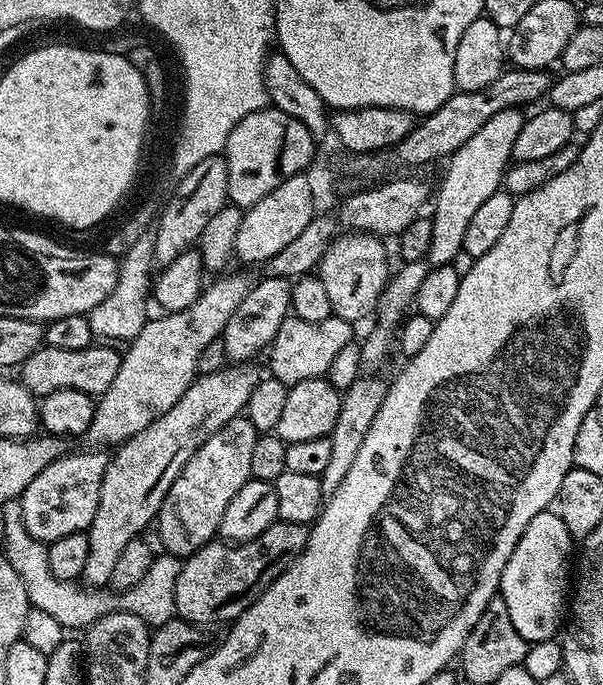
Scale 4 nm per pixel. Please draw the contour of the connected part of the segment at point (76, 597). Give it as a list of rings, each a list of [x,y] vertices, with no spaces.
[[[19,499],[9,500],[2,510],[6,514],[6,538],[2,542],[2,554],[8,559],[10,566],[14,566],[14,574],[22,578],[22,586],[26,586],[28,602],[32,608],[42,610],[42,614],[50,614],[50,618],[54,618],[65,630],[87,630],[98,618],[113,611],[111,591],[93,590],[71,580],[56,580],[54,574],[50,574],[48,549],[41,540],[34,538],[26,530]]]

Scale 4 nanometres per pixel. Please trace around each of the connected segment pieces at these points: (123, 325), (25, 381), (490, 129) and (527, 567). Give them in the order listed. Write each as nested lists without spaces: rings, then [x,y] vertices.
[[[149,229],[119,259],[118,282],[115,283],[114,290],[94,310],[87,313],[93,337],[97,339],[108,338],[110,340],[107,341],[110,342],[116,342],[112,340],[130,342],[141,333],[142,326],[147,323],[149,315],[149,313],[147,314],[148,304],[146,300],[150,298],[152,288],[152,277],[150,278],[150,274],[156,264],[153,258],[155,238],[155,229]]]
[[[47,346],[37,348],[34,354],[30,354],[30,358],[26,358],[26,362],[20,365],[18,369],[18,379],[33,396],[43,398],[54,394],[54,390],[82,390],[87,396],[98,398],[104,393],[108,387],[114,382],[114,378],[118,378],[118,368],[120,366],[121,353],[115,352],[115,347],[99,348],[93,346],[86,350],[54,350]]]
[[[520,108],[498,110],[494,118],[486,118],[486,126],[482,126],[482,130],[475,132],[467,142],[462,142],[462,146],[458,146],[458,150],[454,150],[454,154],[447,157],[443,165],[444,177],[440,180],[440,189],[437,192],[435,189],[434,192],[432,212],[430,208],[434,235],[430,238],[428,259],[409,264],[401,263],[400,269],[391,273],[388,285],[384,287],[380,300],[376,303],[376,325],[373,326],[372,333],[360,344],[360,362],[365,369],[378,367],[387,358],[388,351],[391,348],[393,351],[394,333],[399,329],[406,313],[413,307],[418,286],[422,286],[422,278],[426,278],[430,265],[453,263],[455,255],[463,249],[466,225],[474,219],[474,213],[482,207],[486,198],[490,198],[490,194],[501,191],[504,171],[512,160],[514,141],[518,138],[518,130],[522,130],[526,119],[525,113],[522,113]]]
[[[545,510],[530,518],[530,526],[522,530],[522,538],[518,538],[514,554],[510,554],[506,570],[502,570],[498,589],[498,594],[506,602],[510,622],[514,622],[514,630],[518,630],[529,644],[551,640],[561,631],[570,600],[568,563],[571,560],[573,563],[574,538],[566,530],[566,522],[562,522],[560,513]]]

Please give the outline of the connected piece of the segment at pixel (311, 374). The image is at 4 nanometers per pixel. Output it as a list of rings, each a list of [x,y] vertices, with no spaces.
[[[288,315],[278,326],[278,334],[272,339],[267,349],[268,364],[271,375],[289,386],[298,382],[306,382],[306,378],[327,377],[330,370],[330,362],[334,357],[350,343],[352,336],[353,321],[343,320],[337,316],[326,318],[326,322],[302,322],[302,318]]]

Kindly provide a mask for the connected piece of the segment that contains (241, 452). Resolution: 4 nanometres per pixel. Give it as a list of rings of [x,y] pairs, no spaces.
[[[247,415],[235,416],[192,455],[190,462],[186,462],[178,478],[174,478],[174,486],[170,486],[160,515],[154,521],[154,528],[160,531],[160,544],[164,547],[161,549],[167,555],[187,558],[217,539],[226,506],[230,506],[234,494],[252,479],[250,453],[254,451],[257,435]]]

